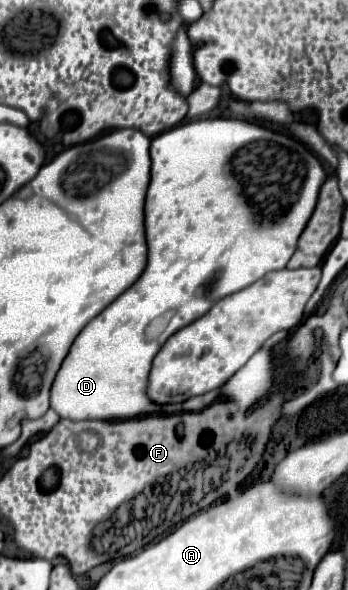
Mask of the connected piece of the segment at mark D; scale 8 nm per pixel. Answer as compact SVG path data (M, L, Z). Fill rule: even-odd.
M199 119L199 121L177 125L151 139L151 161L153 161L151 183L149 183L147 201L145 201L145 231L147 231L147 245L149 245L149 259L147 259L145 273L135 281L135 285L131 285L123 295L119 295L105 311L101 311L95 319L91 319L75 339L51 387L51 409L55 409L59 417L67 417L73 421L133 419L137 415L159 411L159 407L153 405L153 401L147 397L147 379L149 379L153 357L159 353L163 343L173 333L193 323L197 317L205 315L219 299L239 289L245 289L257 279L261 279L265 273L283 269L287 265L287 261L297 249L299 235L303 233L309 217L313 215L319 189L327 177L327 171L321 165L321 161L306 149L303 143L289 135L275 133L259 123L251 123L245 119ZM283 145L291 149L307 151L307 153L297 153L297 157L301 159L299 163L301 169L295 175L301 177L301 197L292 204L292 208L290 207L286 212L281 211L285 214L279 217L261 217L255 209L265 211L265 207L269 205L271 207L279 205L277 203L279 167L283 165Z

